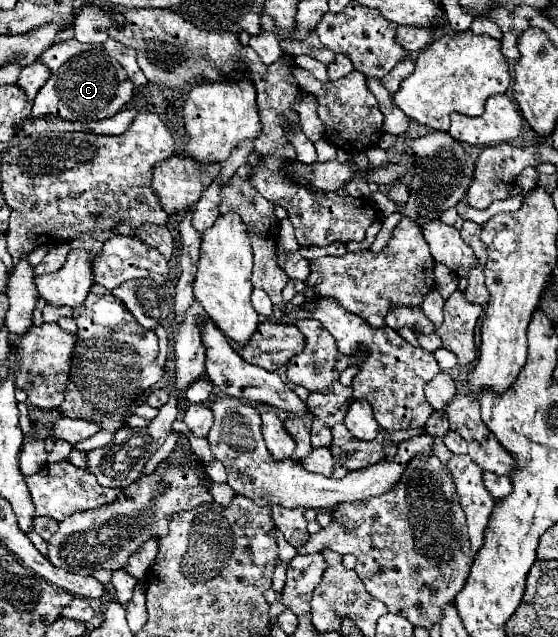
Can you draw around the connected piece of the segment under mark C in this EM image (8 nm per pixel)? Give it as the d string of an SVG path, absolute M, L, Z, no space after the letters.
M104 50L102 52L82 52L70 58L58 72L52 72L48 82L34 98L34 108L30 118L38 116L62 116L70 122L94 122L118 114L132 100L132 84L124 68L112 60Z

